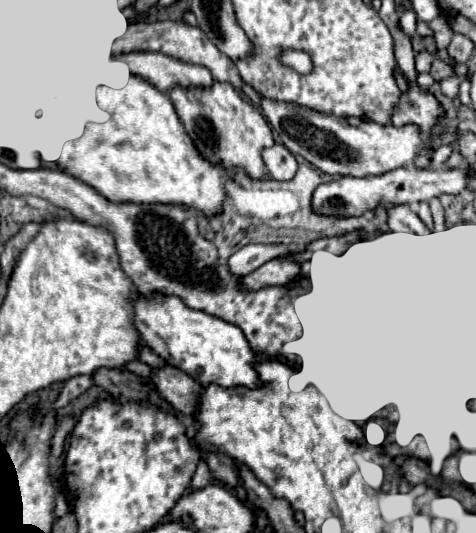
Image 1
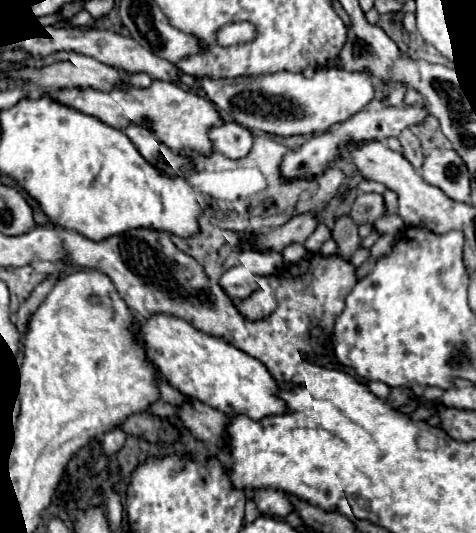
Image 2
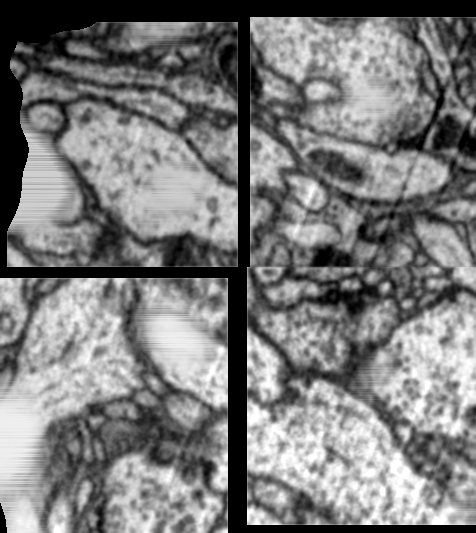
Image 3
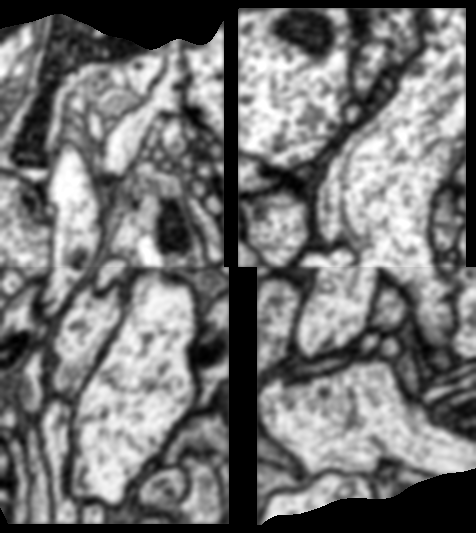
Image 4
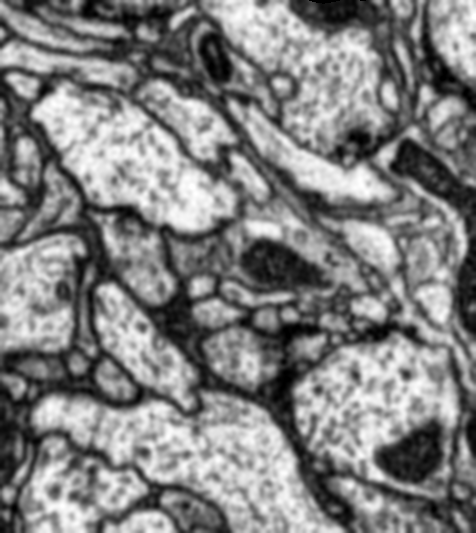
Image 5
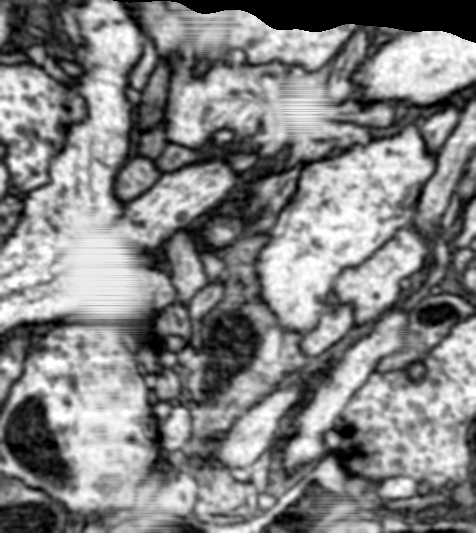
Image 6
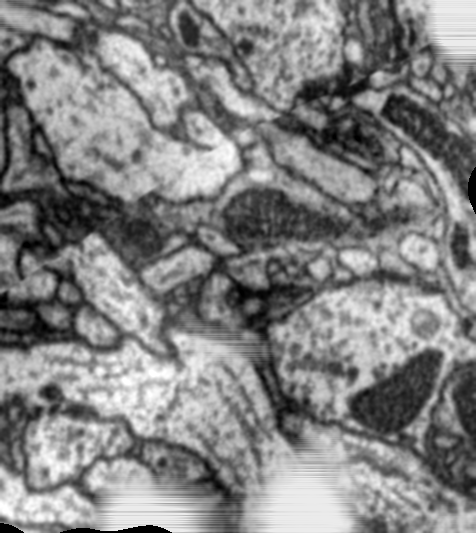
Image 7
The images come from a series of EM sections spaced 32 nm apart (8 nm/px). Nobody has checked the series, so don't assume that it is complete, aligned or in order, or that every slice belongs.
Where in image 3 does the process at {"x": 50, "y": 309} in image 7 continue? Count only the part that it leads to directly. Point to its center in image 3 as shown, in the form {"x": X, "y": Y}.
{"x": 146, "y": 399}

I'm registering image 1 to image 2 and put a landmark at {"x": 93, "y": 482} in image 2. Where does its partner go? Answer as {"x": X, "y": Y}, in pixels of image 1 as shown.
{"x": 42, "y": 420}

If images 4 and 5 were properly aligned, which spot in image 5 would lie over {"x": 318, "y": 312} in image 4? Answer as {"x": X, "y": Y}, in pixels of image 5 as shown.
{"x": 135, "y": 321}

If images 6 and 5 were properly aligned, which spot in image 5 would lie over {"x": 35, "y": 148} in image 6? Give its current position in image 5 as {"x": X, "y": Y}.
{"x": 101, "y": 484}

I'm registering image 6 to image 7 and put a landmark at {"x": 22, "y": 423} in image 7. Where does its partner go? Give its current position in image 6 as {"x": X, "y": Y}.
{"x": 49, "y": 70}

